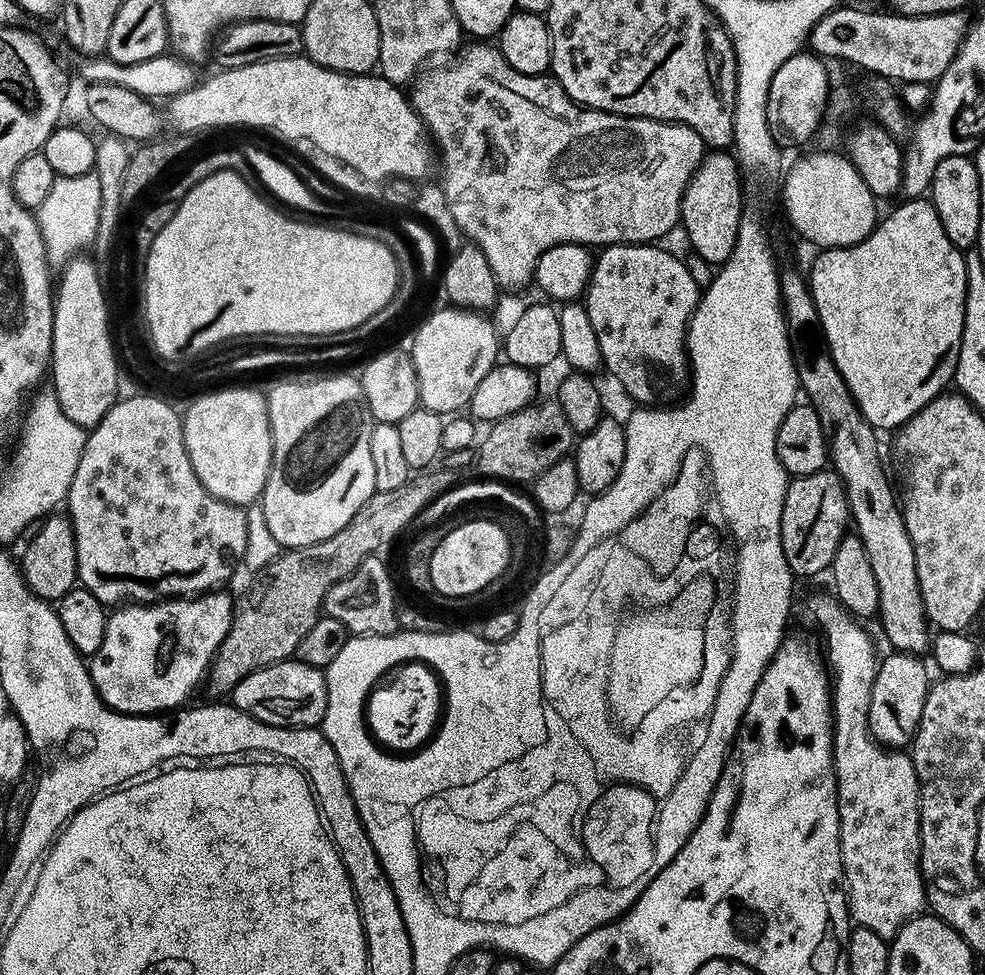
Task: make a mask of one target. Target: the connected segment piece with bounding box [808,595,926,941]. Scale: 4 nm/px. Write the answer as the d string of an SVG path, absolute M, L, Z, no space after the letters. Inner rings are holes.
M812 596L808 600L808 612L812 620L824 631L824 648L828 651L826 664L830 669L830 691L832 694L832 761L836 771L836 793L838 794L838 818L840 819L840 861L844 867L843 887L846 889L848 911L851 919L859 927L866 930L874 930L883 940L891 941L897 930L908 920L921 915L926 908L926 893L924 890L924 879L920 873L920 787L918 778L914 774L911 755L904 750L893 750L884 747L875 739L868 728L868 715L870 714L871 688L874 686L875 674L878 665L878 655L872 645L874 640L868 635L865 625L857 617L845 610L840 601L828 596Z

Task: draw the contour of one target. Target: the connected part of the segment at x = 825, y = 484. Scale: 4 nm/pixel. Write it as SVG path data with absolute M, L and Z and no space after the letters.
M825 470L789 479L780 525L782 550L793 577L827 573L832 566L834 550L838 550L850 528L848 499L844 493L844 483L837 472Z

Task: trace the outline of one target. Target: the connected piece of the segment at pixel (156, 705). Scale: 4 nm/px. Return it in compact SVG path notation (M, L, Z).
M213 590L205 592L199 596L191 598L173 598L171 600L161 600L154 604L134 604L129 603L127 606L120 606L115 609L108 617L108 625L106 626L106 634L102 646L98 646L96 653L87 661L88 673L92 679L92 685L96 688L96 692L100 696L100 700L108 708L112 708L115 712L127 712L129 716L142 716L145 714L164 714L169 710L176 710L185 703L184 700L196 687L201 687L202 681L205 679L209 669L209 664L216 656L220 643L227 636L230 630L232 616L234 611L234 600L224 593L224 590Z

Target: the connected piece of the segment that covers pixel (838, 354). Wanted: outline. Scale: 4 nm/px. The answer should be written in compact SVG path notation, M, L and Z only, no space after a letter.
M908 198L903 201L888 217L886 215L877 223L876 228L864 241L845 248L826 248L819 253L820 257L812 264L812 276L810 272L810 287L812 297L816 303L816 309L820 315L820 330L822 339L827 344L830 354L834 358L834 366L842 374L854 402L862 410L866 422L870 422L873 428L899 429L914 414L918 414L927 406L935 396L945 391L947 384L953 383L956 374L956 364L959 362L959 348L963 338L963 316L966 306L967 272L964 265L964 252L946 238L946 230L942 230L942 222L934 210L934 206L924 198Z

